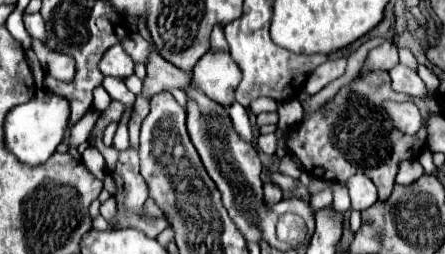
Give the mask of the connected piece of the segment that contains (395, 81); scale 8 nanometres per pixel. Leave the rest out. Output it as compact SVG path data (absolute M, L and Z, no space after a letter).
M397 64L391 70L391 88L409 96L417 96L417 98L427 98L427 88L423 84L423 80L419 78L417 72L405 68L403 64Z

